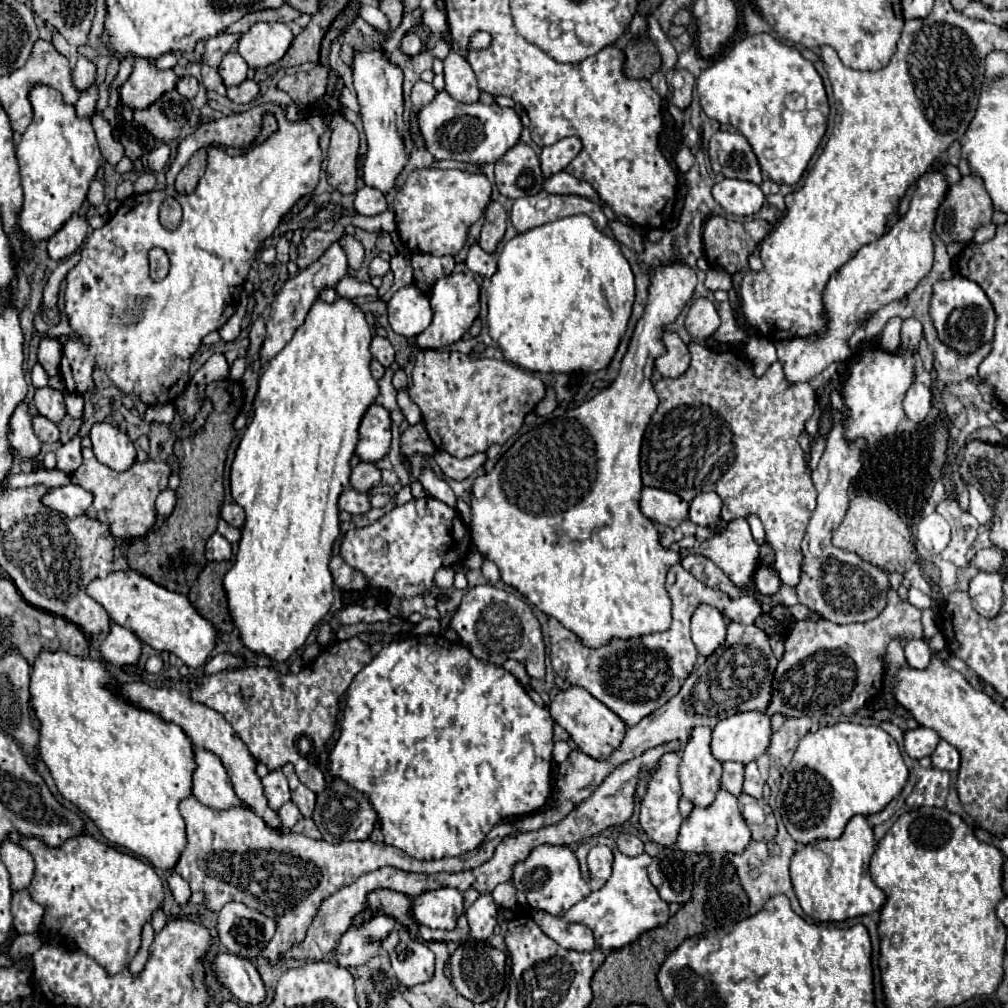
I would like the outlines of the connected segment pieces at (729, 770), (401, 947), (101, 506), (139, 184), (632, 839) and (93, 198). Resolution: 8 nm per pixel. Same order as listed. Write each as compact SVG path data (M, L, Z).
M725 762L723 764L723 778L721 778L721 788L731 792L733 796L741 794L743 786L743 764L739 762Z
M401 932L401 942L391 952L391 964L395 978L403 986L411 988L433 976L435 954L423 942L411 938L409 932Z
M83 448L83 464L77 472L73 472L71 480L73 484L83 486L89 490L95 500L91 508L87 510L89 518L107 522L111 526L111 534L115 538L137 538L145 536L147 530L155 524L155 498L159 492L167 488L167 480L171 476L171 470L165 462L135 462L125 472L115 472L109 466L101 464L91 448Z
M145 172L137 178L135 182L135 192L137 194L143 194L143 192L151 192L155 186L155 174L153 172Z
M619 834L617 846L625 856L639 856L643 854L643 842L633 834Z
M97 180L91 182L91 188L89 188L89 194L87 194L87 200L89 200L89 204L93 204L93 206L103 204L103 184L101 184L101 182L97 182Z

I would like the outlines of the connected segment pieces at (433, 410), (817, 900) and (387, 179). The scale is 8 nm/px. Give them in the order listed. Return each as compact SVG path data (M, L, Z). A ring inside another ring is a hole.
M419 350L411 376L409 396L421 408L425 428L437 448L443 448L455 458L467 458L487 450L491 444L503 444L509 440L523 426L523 418L543 400L545 384L505 360L471 360L469 356L451 350Z
M853 816L841 838L817 840L797 850L791 858L791 880L803 912L817 922L833 924L879 912L887 896L869 876L869 860L875 852L875 846L873 830L867 820L863 816Z
M359 52L353 64L353 84L359 98L359 112L363 118L363 130L367 136L367 154L363 162L363 180L387 194L409 162L403 144L403 72L399 66L385 60L381 52Z

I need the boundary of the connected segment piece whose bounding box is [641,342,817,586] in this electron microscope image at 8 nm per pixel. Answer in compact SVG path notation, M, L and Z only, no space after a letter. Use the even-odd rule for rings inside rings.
M689 342L687 348L691 354L691 364L687 372L679 378L663 378L655 382L659 406L651 416L651 424L647 426L643 436L643 486L675 492L687 502L691 502L701 492L715 490L723 502L721 518L727 522L739 516L745 518L749 514L755 514L763 522L767 544L775 552L773 568L779 572L781 582L797 586L803 560L801 540L817 504L817 490L809 474L805 452L797 438L805 432L805 422L813 416L815 390L809 382L789 384L783 376L783 364L779 364L779 360L773 362L761 378L757 378L753 374L753 364L747 356L737 356L731 350L715 352L711 348L701 346L699 342Z

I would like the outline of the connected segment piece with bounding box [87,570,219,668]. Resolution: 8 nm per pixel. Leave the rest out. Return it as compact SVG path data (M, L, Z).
M133 570L111 572L107 578L91 580L87 584L87 594L107 610L113 622L131 628L141 642L153 646L155 650L175 654L189 668L203 666L217 644L217 628L195 610L185 594L171 592Z

